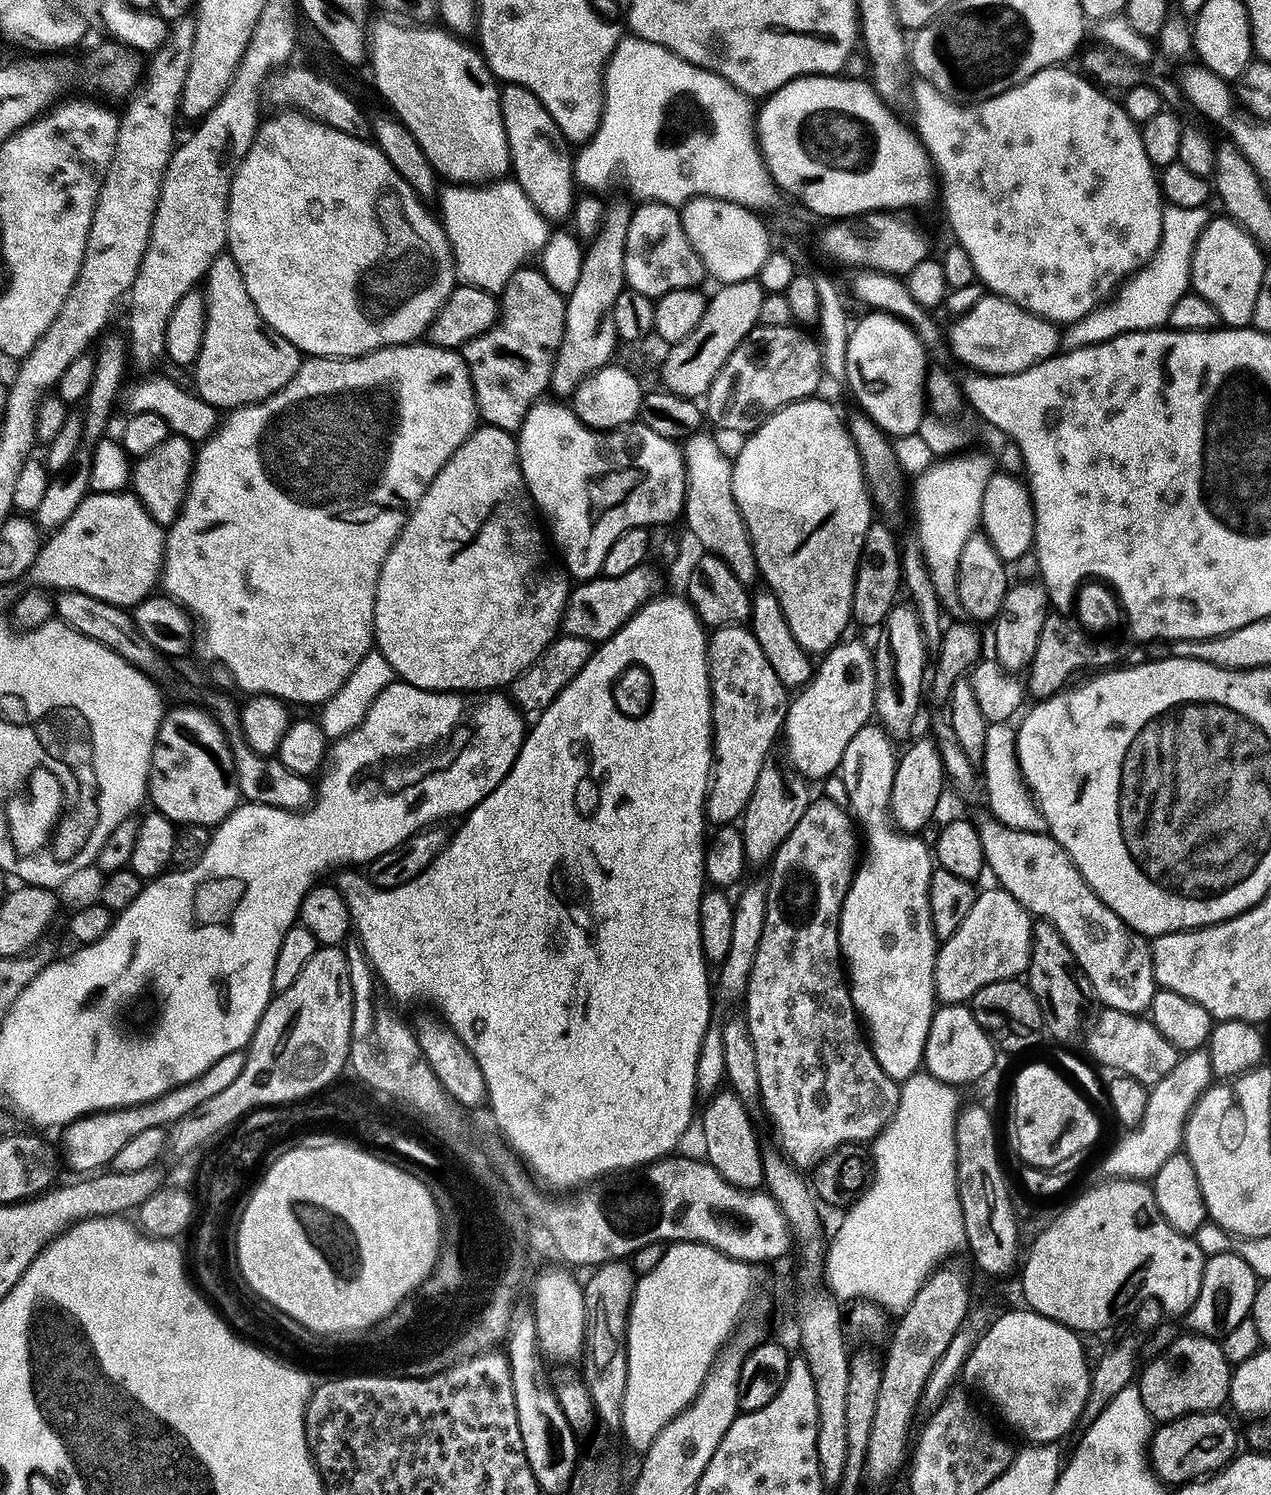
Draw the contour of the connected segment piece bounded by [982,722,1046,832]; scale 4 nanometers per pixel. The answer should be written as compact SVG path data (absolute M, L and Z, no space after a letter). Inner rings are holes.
M1011 723L988 724L985 754L982 763L982 792L988 795L991 819L1002 822L1014 830L1044 832L1046 825L1040 806L1032 798L1020 774L1020 761L1016 759L1016 728Z

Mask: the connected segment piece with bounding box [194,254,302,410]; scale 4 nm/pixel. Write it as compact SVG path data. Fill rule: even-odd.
M230 254L214 258L202 281L202 295L206 301L204 337L194 365L196 395L218 410L231 410L257 404L282 390L299 370L302 353L285 336L270 331L246 290L246 282L242 282L238 262Z

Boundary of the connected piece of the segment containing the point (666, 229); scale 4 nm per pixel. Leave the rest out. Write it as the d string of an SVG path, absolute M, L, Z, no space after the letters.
M673 205L633 207L630 230L626 230L624 279L627 287L653 298L670 294L670 290L700 288L703 285L703 280L706 280L704 263L698 254L694 254L694 246L690 246L682 218Z

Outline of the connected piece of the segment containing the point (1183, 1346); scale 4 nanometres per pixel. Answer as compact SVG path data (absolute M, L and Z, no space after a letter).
M1185 1335L1170 1341L1168 1349L1158 1353L1145 1368L1143 1365L1142 1371L1139 1373L1138 1387L1142 1394L1142 1402L1151 1414L1153 1421L1167 1422L1195 1412L1215 1412L1223 1409L1229 1403L1228 1387L1232 1381L1232 1368L1224 1356L1223 1347L1211 1336Z

